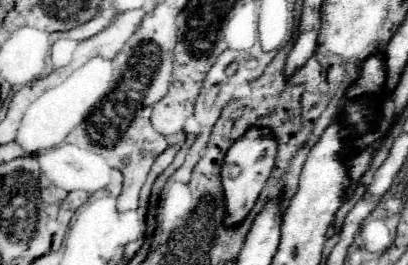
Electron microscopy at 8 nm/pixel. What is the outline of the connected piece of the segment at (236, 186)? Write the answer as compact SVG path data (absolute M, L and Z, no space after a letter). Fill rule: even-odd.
M248 128L238 140L234 140L230 150L226 152L226 160L222 166L222 186L224 186L224 196L226 196L226 224L228 226L240 224L252 210L258 194L264 188L264 182L268 180L274 168L276 148L278 148L278 142L270 128ZM234 164L240 170L238 176L230 174L230 166Z

